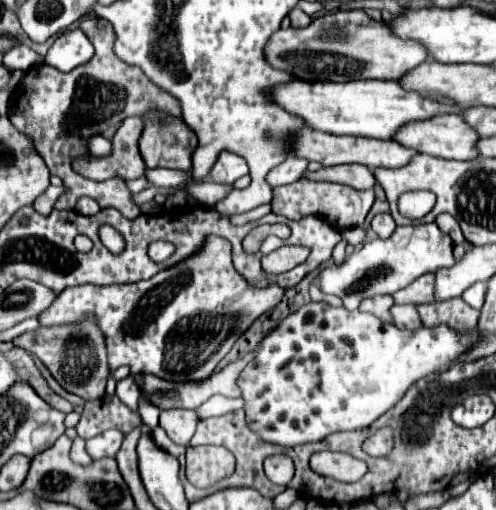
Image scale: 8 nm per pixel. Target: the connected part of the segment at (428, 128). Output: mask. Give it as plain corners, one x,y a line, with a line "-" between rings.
440,116
424,122
412,122
406,124
394,138
396,142
402,142
402,146
414,148
418,152
438,156
438,158
448,158
448,160
474,160
478,158
478,140
480,134
474,132
472,126
466,124
462,116

